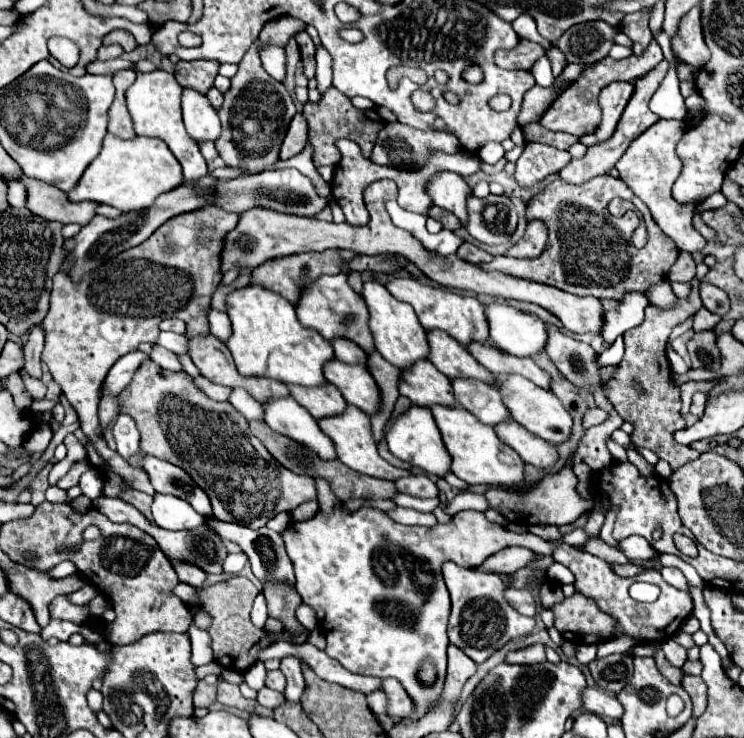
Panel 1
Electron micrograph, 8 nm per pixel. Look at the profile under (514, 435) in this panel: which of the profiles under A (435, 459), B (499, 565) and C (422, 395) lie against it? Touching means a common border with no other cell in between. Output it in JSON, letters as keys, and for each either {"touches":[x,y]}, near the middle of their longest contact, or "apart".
{"A":"apart","B":"apart","C":"apart"}

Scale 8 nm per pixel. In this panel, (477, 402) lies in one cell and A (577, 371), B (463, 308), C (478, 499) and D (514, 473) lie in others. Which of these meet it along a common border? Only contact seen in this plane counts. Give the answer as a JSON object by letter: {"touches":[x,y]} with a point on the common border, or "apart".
{"A":"apart","B":"apart","C":"apart","D":{"touches":[474,415]}}

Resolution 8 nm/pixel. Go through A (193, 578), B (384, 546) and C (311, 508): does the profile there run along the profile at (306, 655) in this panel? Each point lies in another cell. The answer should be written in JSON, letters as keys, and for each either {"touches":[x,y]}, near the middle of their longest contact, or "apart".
{"A":"apart","B":{"touches":[347,668]},"C":"apart"}

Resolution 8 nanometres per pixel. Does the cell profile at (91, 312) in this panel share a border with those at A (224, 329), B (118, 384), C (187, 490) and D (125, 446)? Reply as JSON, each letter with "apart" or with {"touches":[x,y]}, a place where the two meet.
{"A":{"touches":[207,318]},"B":{"touches":[110,368]},"C":{"touches":[148,479]},"D":{"touches":[120,455]}}

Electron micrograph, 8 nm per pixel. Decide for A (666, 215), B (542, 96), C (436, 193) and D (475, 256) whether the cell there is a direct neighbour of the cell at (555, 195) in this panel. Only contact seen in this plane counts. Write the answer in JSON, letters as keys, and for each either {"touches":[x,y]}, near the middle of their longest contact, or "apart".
{"A":{"touches":[650,213]},"B":"apart","C":"apart","D":{"touches":[485,263]}}

